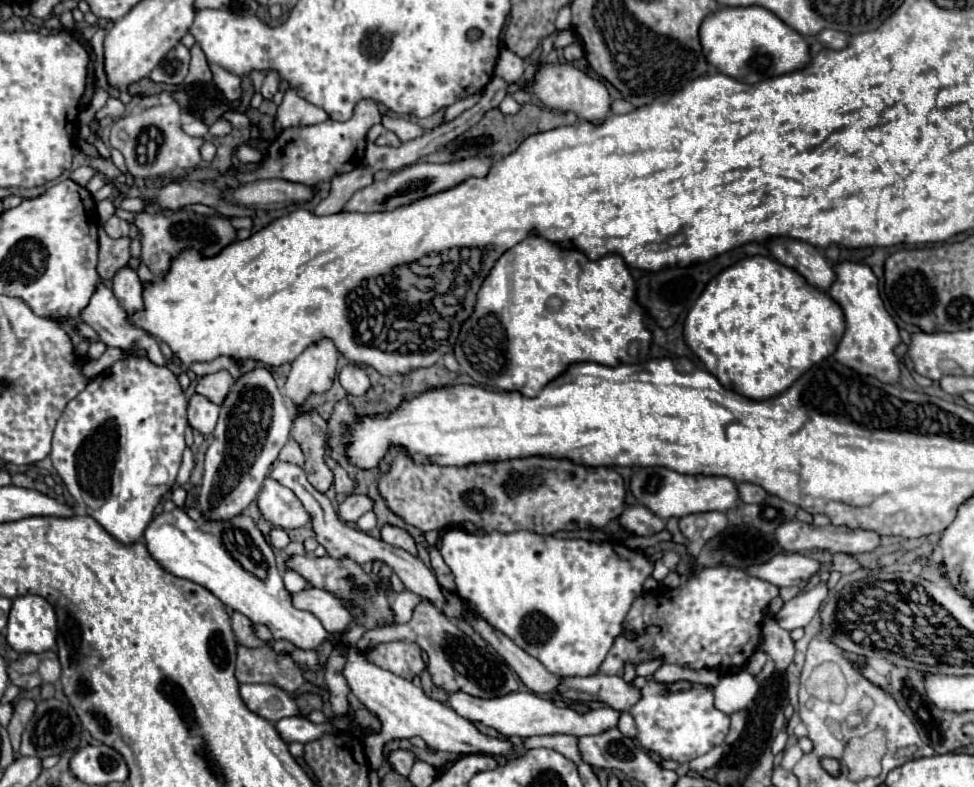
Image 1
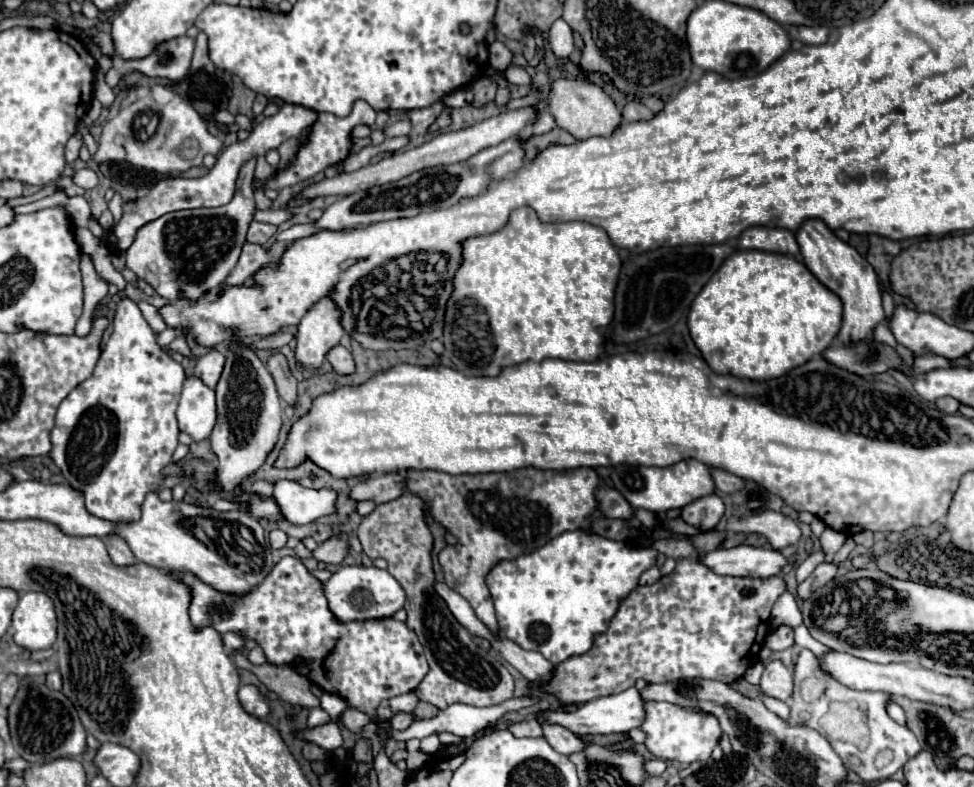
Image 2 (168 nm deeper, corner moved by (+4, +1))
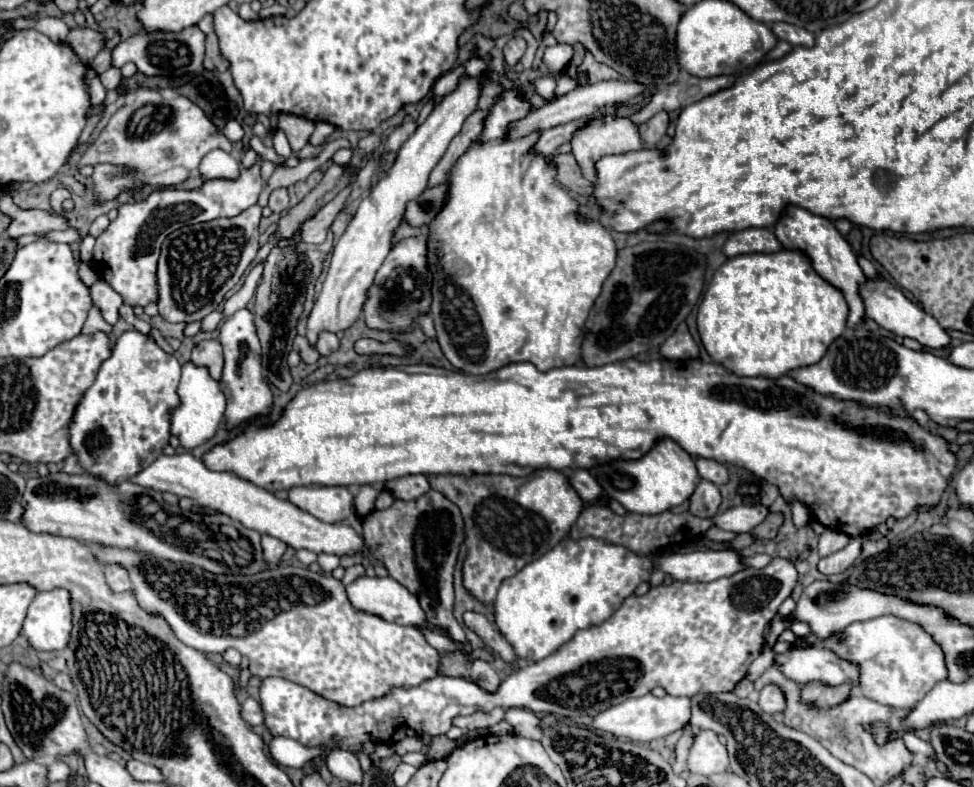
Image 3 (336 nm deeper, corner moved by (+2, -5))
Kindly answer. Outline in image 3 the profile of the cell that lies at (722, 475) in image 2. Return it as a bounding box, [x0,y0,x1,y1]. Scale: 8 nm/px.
[696,459,730,485]

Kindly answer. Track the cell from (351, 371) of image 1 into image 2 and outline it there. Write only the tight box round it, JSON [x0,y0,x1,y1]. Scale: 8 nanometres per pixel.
[326,345,354,375]

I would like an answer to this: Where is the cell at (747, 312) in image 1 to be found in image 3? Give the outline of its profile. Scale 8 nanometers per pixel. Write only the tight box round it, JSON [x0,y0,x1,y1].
[698,249,848,379]

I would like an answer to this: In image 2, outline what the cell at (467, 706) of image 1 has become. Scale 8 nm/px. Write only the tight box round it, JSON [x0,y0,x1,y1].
[546,687,646,735]

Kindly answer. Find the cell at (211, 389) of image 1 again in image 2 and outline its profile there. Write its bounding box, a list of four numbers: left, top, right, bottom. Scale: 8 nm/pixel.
[194,349,224,389]

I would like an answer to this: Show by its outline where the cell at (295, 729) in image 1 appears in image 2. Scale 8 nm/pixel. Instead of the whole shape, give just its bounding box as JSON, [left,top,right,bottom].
[298,723,342,751]

